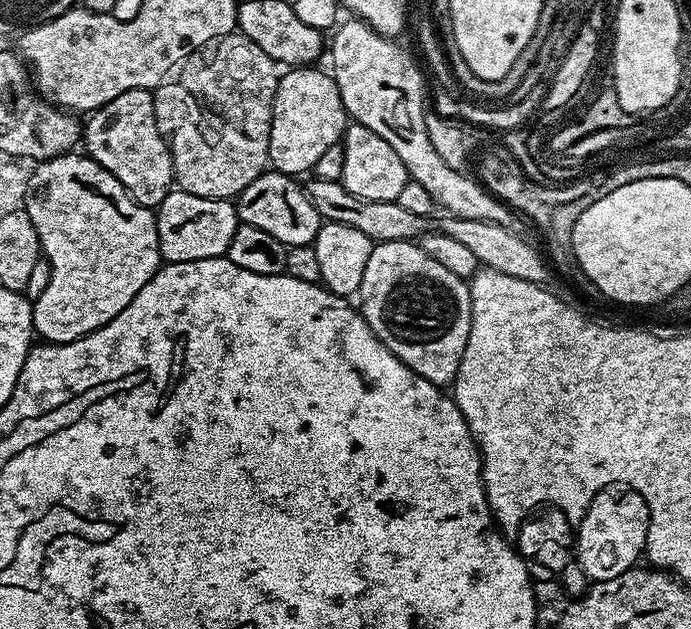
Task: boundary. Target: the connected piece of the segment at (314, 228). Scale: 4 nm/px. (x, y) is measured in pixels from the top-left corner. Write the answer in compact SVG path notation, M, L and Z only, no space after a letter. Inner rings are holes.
M265 170L246 190L235 197L236 215L241 224L249 224L258 230L266 230L270 238L278 238L288 248L311 246L322 223L318 210L310 202L307 191L303 187L296 188L297 181L284 176L275 170Z

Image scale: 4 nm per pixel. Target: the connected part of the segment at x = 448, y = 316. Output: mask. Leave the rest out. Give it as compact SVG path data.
M381 240L372 245L370 259L366 262L366 274L362 274L362 286L358 293L359 300L358 311L370 326L370 330L374 330L374 334L388 347L390 354L397 356L415 376L421 376L426 378L426 382L441 386L451 385L455 381L458 366L462 362L462 354L466 350L466 342L470 338L470 326L472 325L472 290L465 277L450 274L450 270L446 270L446 266L442 266L442 262L434 259L426 249L420 247L419 243L411 240Z

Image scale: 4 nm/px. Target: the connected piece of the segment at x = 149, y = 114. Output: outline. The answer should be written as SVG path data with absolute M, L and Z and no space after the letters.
M149 89L126 90L126 94L118 94L109 104L104 104L87 117L82 128L82 144L87 155L98 162L114 178L118 178L120 185L131 194L133 200L144 208L153 210L159 208L161 202L166 199L174 188L172 175L172 152L168 149L168 141L158 130L156 125L156 111L154 110L154 96Z

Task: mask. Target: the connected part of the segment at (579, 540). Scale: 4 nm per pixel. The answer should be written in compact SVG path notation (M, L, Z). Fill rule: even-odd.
M611 484L595 495L574 534L576 561L591 583L620 577L639 563L647 549L649 522L645 499L628 485Z

